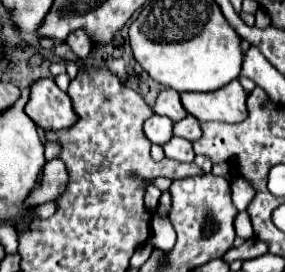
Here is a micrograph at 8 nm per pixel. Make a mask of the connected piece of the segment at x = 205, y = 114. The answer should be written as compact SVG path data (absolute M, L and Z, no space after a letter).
M232 80L232 84L226 84L216 92L206 92L206 94L182 92L180 100L186 112L198 118L200 122L208 122L208 120L240 122L248 114L246 92L242 90L238 80Z

